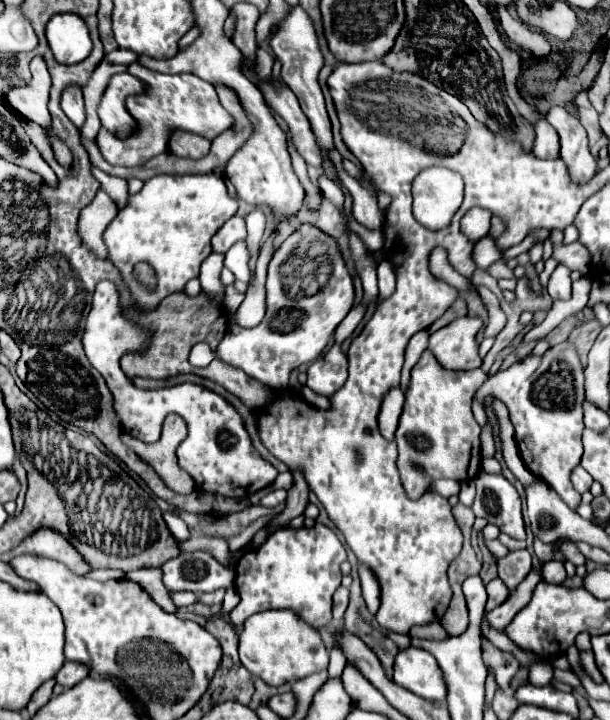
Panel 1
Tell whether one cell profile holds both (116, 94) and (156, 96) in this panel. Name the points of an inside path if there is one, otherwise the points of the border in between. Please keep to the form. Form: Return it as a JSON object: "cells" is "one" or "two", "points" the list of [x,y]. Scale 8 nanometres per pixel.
{"cells":"two","points":[[131,135],[137,130],[137,122],[128,112],[125,101],[128,96],[146,93],[147,86],[145,82],[142,82],[142,80],[127,71]]}

